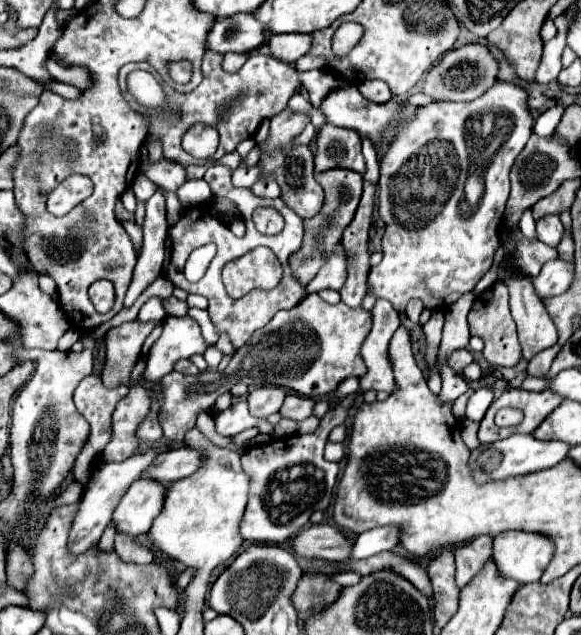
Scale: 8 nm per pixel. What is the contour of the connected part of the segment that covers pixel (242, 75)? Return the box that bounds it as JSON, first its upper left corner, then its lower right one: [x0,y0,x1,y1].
[119,50,299,166]

